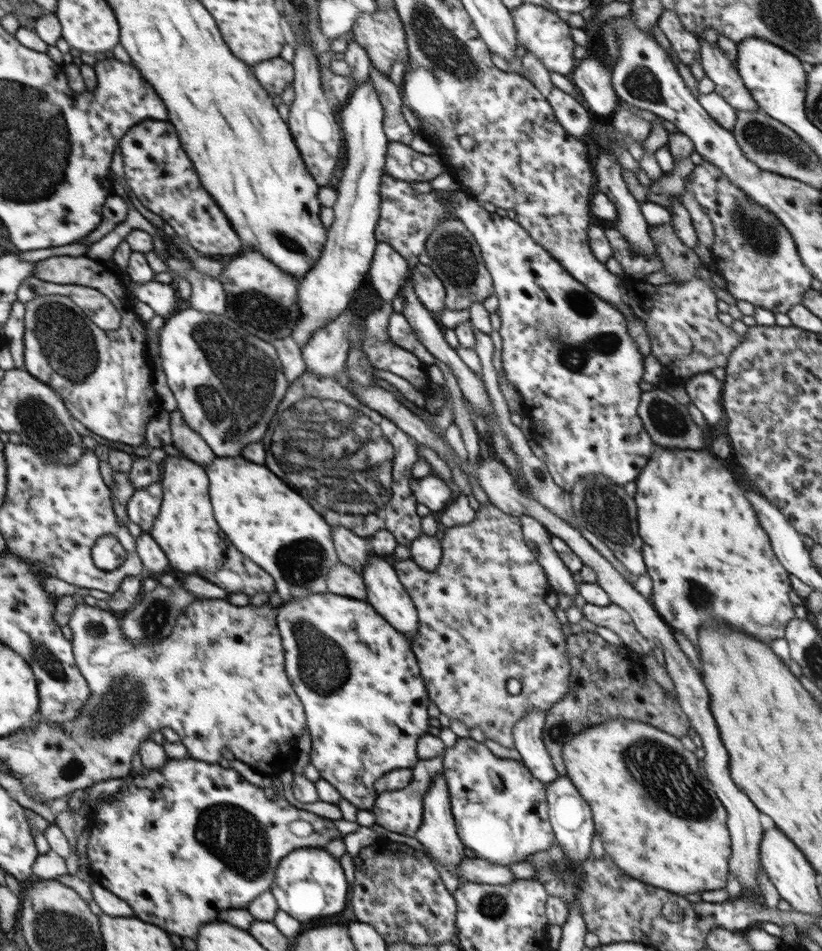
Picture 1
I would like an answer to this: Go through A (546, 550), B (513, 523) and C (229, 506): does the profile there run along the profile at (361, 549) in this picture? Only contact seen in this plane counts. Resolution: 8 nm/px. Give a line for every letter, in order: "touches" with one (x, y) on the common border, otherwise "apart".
A: apart
B: apart
C: touches (334, 544)

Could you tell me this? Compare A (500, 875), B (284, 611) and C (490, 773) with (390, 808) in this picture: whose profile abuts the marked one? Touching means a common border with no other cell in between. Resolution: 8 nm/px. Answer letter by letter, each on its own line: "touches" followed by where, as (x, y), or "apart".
A: apart
B: touches (375, 801)
C: touches (442, 762)

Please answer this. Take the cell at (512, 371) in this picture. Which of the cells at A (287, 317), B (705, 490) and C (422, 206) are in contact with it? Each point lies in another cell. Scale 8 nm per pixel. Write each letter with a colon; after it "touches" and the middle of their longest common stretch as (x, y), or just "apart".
A: apart
B: touches (645, 464)
C: touches (448, 208)

